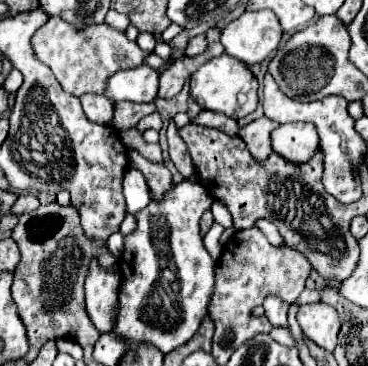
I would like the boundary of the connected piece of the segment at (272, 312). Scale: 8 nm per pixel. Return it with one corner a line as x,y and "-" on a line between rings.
268,296
264,300
264,308
266,308
266,318
272,322
272,326
282,326
286,328
286,312
288,312
288,304
284,304
282,300
276,300
276,296

